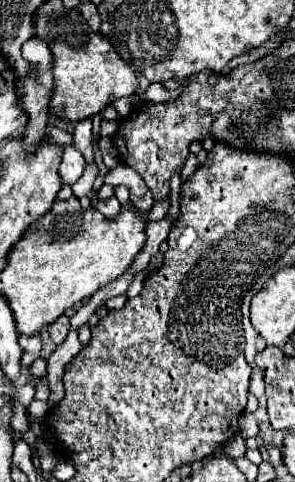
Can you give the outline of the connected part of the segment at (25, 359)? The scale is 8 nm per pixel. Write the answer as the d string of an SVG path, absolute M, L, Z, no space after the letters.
M21 334L21 336L19 336L19 344L21 344L21 348L23 348L21 366L29 368L31 362L33 362L35 358L39 358L39 352L41 352L41 336L39 336L39 334L31 334L31 336Z

